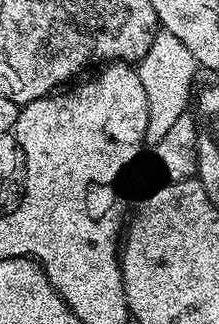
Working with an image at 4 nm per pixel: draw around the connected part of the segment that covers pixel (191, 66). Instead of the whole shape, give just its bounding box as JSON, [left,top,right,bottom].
[138,30,198,146]

